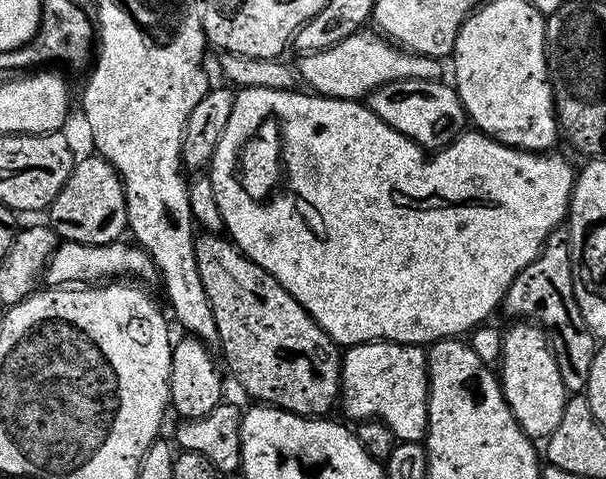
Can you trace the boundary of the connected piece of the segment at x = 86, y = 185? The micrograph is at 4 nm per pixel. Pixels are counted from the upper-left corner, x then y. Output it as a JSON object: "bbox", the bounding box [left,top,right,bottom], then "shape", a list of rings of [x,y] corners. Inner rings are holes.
{"bbox":[48,153,128,245],"shape":[[[90,153],[87,159],[79,158],[71,175],[64,181],[63,188],[50,203],[48,215],[49,226],[53,227],[59,240],[84,245],[119,242],[128,231],[126,190],[122,184],[122,176],[97,153]]]}

